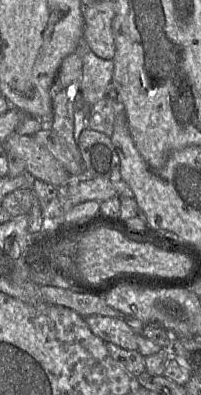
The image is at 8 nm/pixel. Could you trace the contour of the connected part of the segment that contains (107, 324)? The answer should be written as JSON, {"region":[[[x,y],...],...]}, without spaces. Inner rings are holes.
{"region":[[[92,315],[85,318],[91,332],[105,343],[113,343],[126,350],[138,350],[137,331],[125,319]]]}

